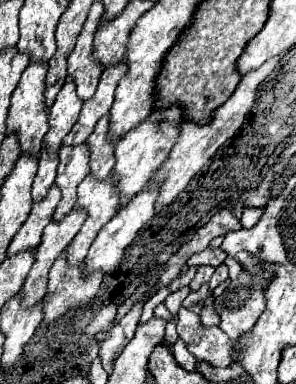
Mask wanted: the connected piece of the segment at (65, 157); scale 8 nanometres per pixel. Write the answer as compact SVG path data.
M76 145L76 147L62 147L60 153L60 165L56 175L56 187L62 191L62 199L54 211L54 221L62 221L76 205L76 187L78 183L88 175L88 147Z

